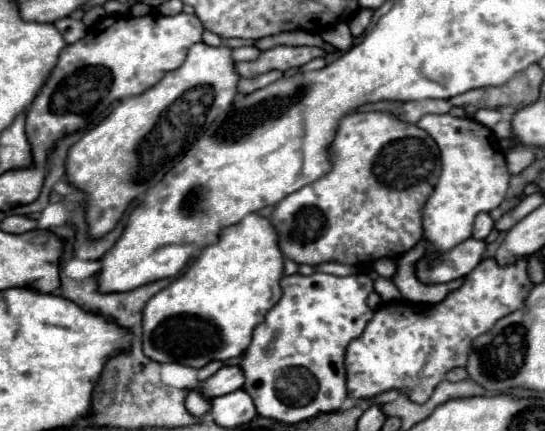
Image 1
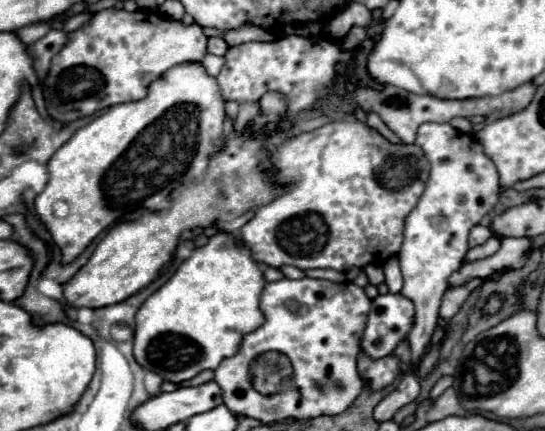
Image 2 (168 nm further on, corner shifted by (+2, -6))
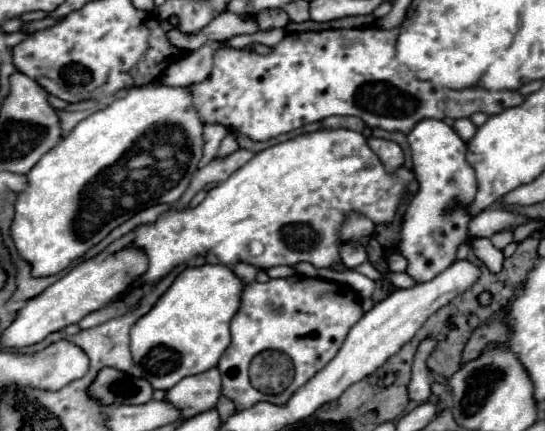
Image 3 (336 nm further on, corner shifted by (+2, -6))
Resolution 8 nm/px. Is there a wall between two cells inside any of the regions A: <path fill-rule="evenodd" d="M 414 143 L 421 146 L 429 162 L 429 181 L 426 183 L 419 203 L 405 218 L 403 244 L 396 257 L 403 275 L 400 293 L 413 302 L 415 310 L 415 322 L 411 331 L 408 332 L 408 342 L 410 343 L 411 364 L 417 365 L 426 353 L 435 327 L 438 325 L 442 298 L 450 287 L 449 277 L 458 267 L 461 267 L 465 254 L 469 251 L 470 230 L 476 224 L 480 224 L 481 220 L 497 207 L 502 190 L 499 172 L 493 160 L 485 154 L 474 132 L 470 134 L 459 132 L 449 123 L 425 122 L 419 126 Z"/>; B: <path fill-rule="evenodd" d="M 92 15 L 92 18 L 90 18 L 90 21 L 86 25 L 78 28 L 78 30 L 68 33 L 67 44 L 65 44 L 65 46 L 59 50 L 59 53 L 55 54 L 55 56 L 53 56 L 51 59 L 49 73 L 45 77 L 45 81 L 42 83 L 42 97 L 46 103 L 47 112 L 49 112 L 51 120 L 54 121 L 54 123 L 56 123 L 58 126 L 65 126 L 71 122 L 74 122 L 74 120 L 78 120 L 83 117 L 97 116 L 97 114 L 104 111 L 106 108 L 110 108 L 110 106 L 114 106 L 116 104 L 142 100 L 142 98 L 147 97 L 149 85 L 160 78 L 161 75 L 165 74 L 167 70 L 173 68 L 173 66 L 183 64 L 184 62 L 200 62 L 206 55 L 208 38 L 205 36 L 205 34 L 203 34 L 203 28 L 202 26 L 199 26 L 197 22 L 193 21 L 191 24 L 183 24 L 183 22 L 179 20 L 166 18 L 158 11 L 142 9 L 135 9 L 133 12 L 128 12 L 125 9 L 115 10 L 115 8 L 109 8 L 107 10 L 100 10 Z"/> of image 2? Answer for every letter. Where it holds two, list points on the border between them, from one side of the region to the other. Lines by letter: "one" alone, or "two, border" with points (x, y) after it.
A: one
B: one

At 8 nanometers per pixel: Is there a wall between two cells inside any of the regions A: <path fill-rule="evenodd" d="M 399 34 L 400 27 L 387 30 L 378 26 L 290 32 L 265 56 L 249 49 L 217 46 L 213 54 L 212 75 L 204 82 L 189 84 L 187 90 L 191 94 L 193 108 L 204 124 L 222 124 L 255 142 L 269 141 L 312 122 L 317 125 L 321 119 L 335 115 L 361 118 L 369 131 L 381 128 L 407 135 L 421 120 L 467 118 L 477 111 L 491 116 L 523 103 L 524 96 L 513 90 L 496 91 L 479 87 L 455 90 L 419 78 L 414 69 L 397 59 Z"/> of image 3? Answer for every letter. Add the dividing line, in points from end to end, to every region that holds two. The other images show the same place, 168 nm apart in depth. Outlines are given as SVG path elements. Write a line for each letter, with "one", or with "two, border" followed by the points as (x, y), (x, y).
A: one

